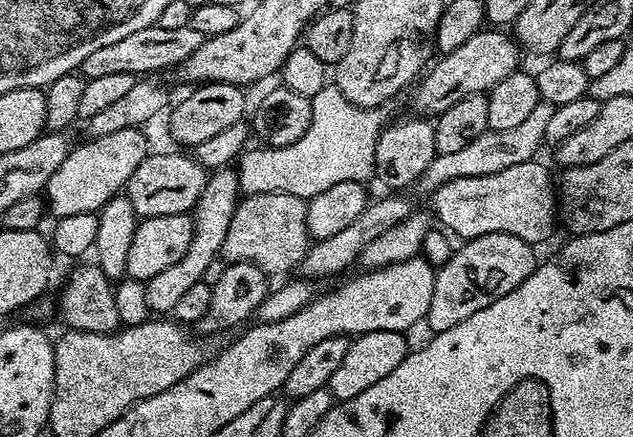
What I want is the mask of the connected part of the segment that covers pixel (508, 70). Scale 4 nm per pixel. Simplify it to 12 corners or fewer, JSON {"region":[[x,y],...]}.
{"region":[[481,30],[419,77],[415,111],[438,117],[521,67],[507,31]]}

